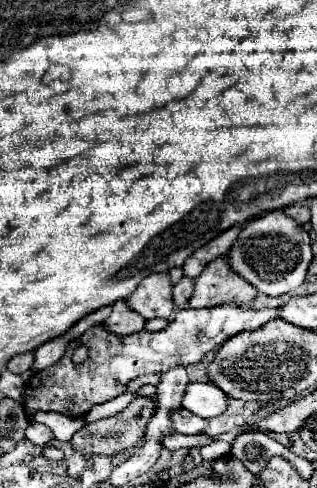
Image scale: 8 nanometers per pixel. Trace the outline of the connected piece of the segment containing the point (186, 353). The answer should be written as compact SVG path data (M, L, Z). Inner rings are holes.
M221 304L201 310L183 308L175 314L175 320L161 332L141 330L131 336L115 336L103 326L93 326L79 340L69 342L65 356L57 364L35 372L29 378L23 390L25 414L29 418L35 412L59 412L73 418L85 416L95 404L109 402L123 394L129 380L149 372L163 372L171 368L171 364L197 364L207 352L215 350L227 338L243 330L255 330L271 318L277 318L275 310L243 310L237 304ZM79 342L89 348L89 358L83 364L73 364L71 354Z

